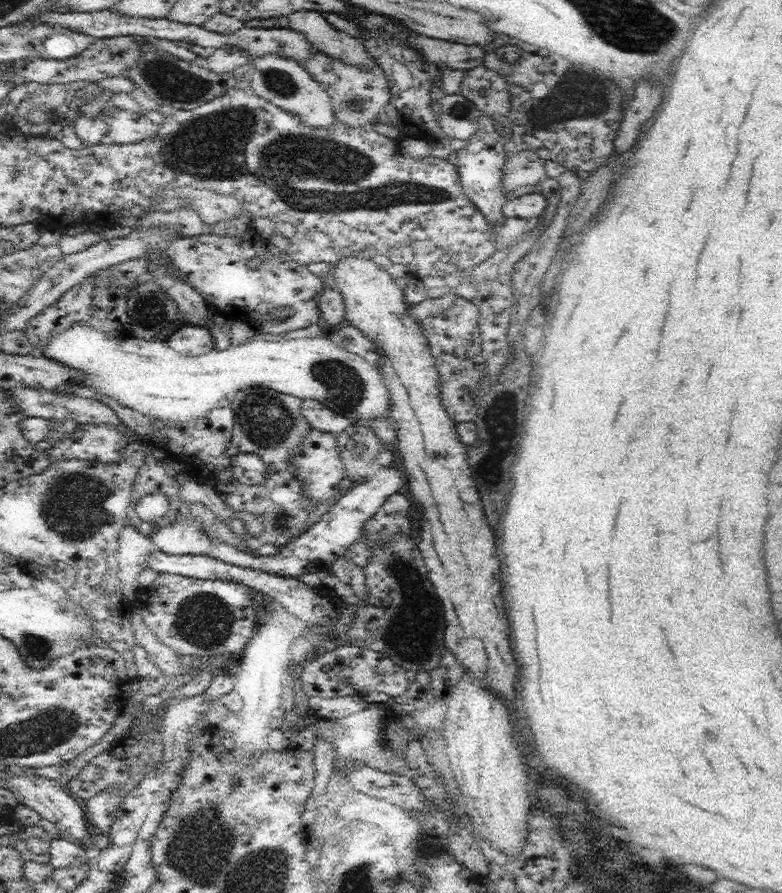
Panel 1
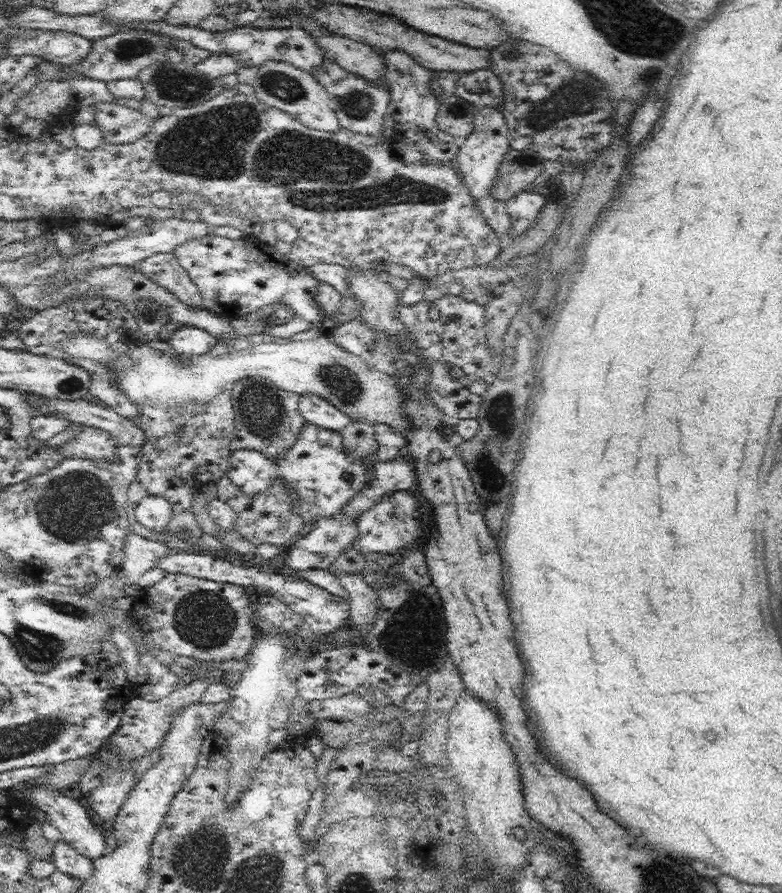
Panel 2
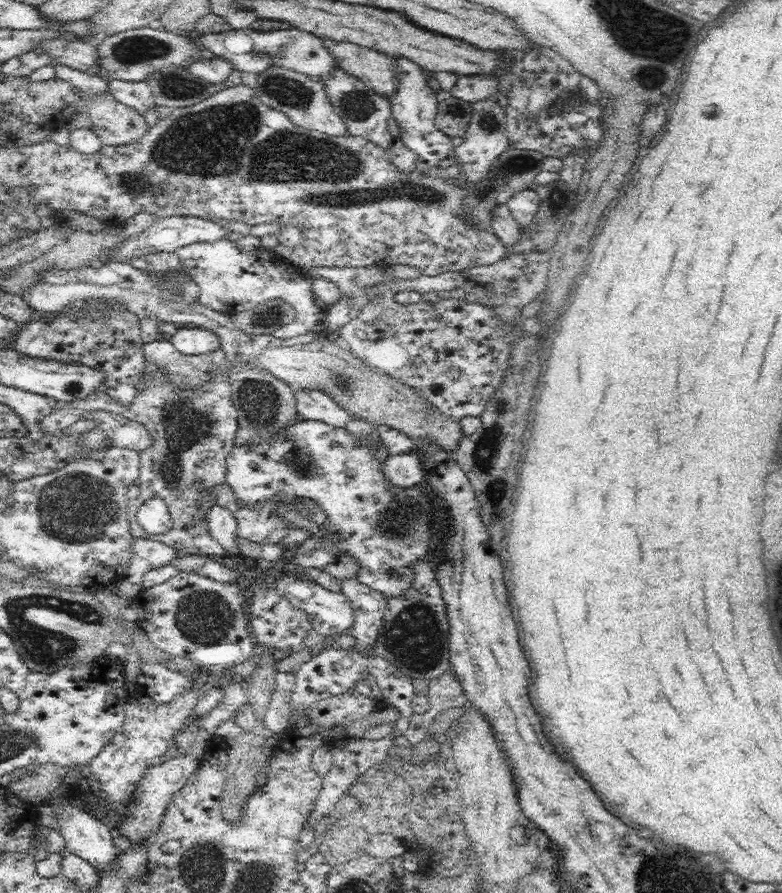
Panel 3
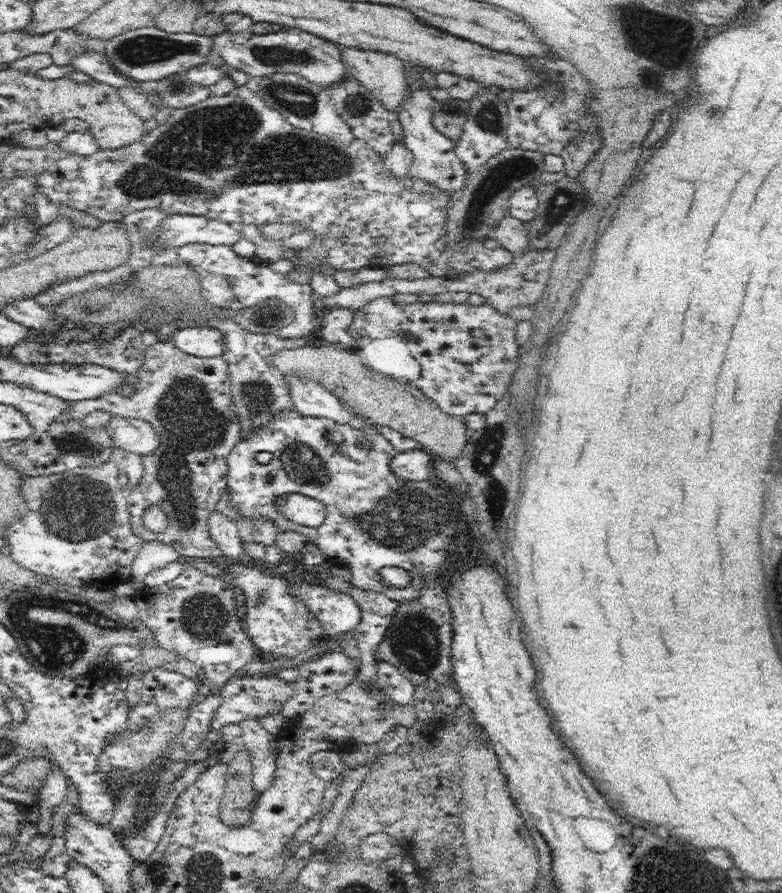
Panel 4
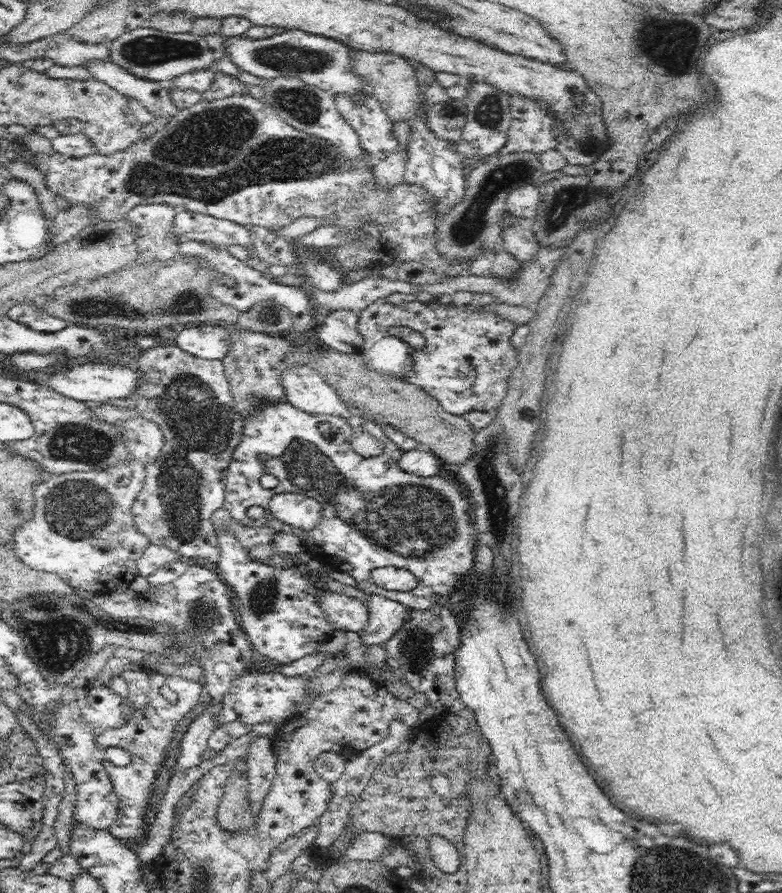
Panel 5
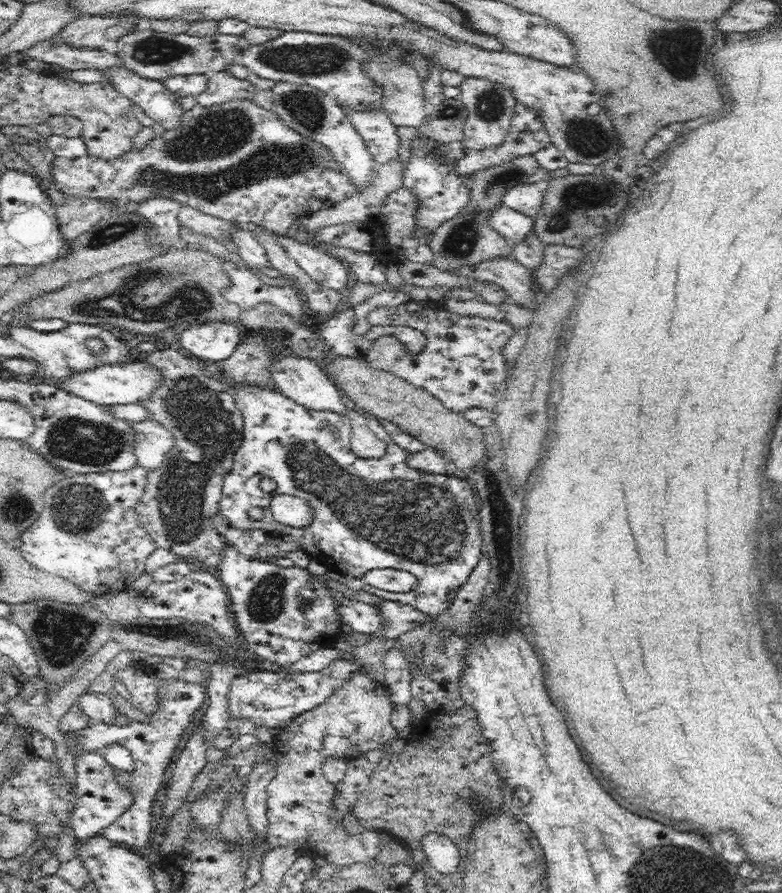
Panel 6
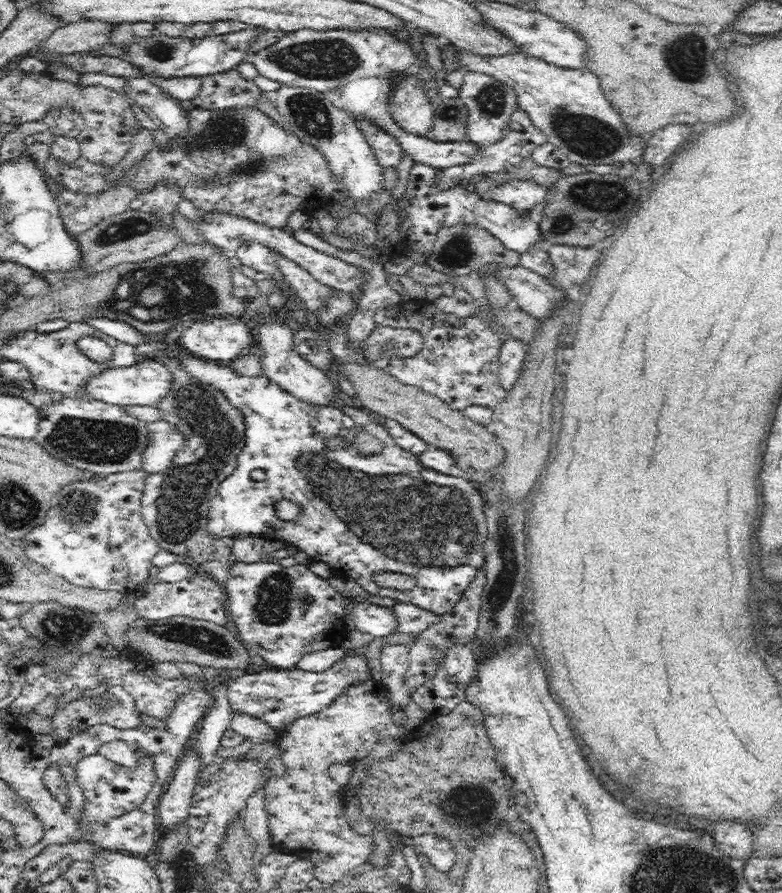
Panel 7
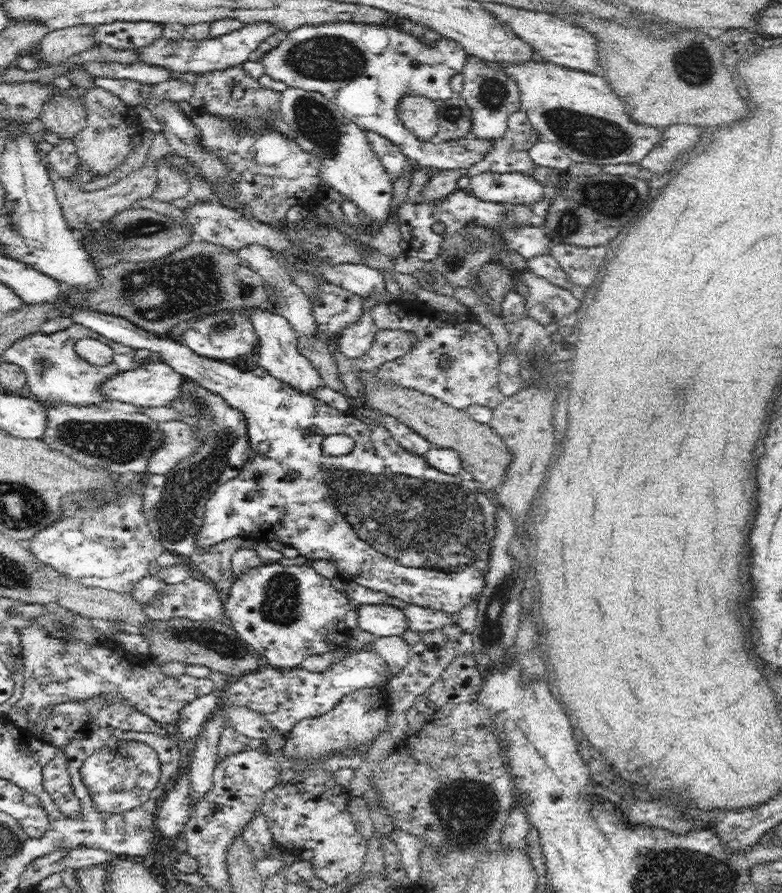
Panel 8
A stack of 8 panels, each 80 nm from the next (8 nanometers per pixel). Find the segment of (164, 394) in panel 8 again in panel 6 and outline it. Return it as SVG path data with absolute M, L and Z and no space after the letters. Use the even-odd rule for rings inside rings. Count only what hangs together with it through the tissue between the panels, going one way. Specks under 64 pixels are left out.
M130 361L113 365L100 365L70 373L66 378L58 381L59 384L56 386L71 396L88 400L96 405L126 405L146 400L158 386L159 376L160 371L156 370L155 366L148 366L139 361Z

